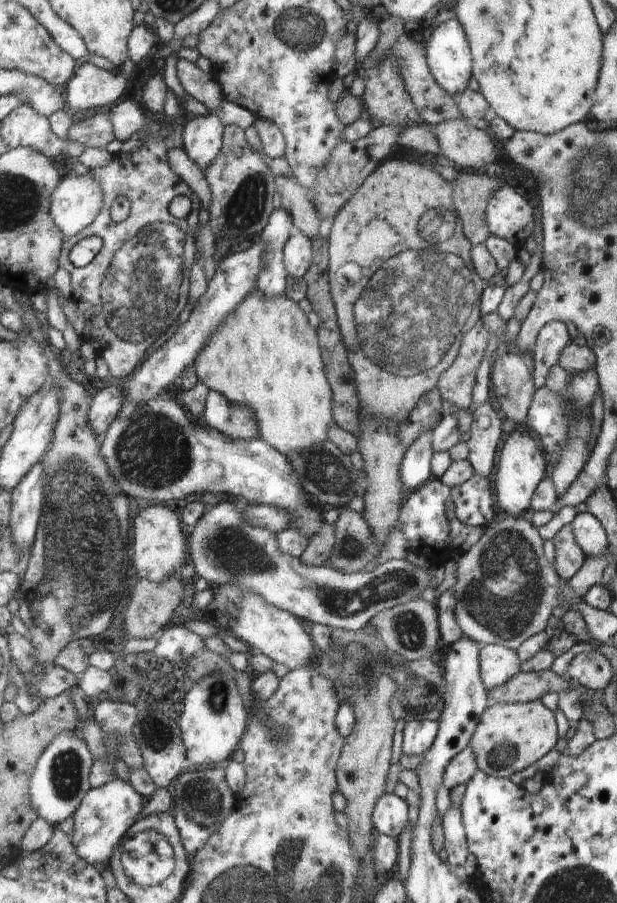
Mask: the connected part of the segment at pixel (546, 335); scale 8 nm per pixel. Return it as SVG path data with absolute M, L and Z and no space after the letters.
M558 321L546 323L537 334L533 346L533 380L536 389L544 387L550 368L559 364L562 350L570 343L570 336L564 330L564 324Z

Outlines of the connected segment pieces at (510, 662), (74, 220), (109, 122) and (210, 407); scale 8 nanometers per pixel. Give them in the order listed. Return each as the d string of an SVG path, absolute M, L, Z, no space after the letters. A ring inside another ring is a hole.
M483 645L479 652L479 673L487 691L505 684L520 671L521 660L514 649Z
M92 171L82 176L75 174L66 176L62 179L60 186L56 188L56 192L52 197L52 214L54 214L54 220L56 220L58 228L62 230L65 238L74 238L76 236L81 239L78 234L81 234L82 230L86 230L97 221L105 206L102 182L92 174Z
M100 109L85 121L74 122L69 128L68 138L72 142L83 143L86 147L106 148L118 139L114 118L108 109Z
M210 390L205 414L206 424L224 432L232 440L258 440L258 418L248 406L234 404L225 394Z

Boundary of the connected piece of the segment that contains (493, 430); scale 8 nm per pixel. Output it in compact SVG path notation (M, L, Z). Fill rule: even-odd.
M488 402L473 410L472 418L470 439L466 443L469 450L468 459L476 473L482 474L484 478L491 478L496 448L502 438L500 418Z

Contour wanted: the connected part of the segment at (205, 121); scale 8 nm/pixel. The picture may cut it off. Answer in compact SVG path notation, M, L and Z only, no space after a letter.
M200 115L185 126L182 145L194 162L206 172L223 150L227 126L222 118Z

